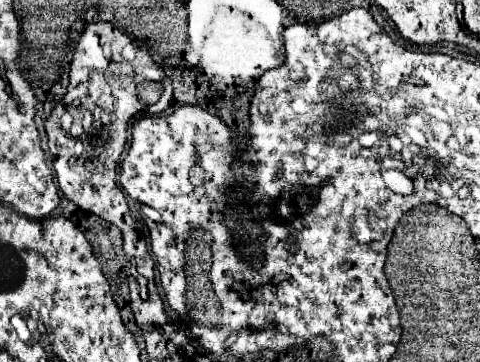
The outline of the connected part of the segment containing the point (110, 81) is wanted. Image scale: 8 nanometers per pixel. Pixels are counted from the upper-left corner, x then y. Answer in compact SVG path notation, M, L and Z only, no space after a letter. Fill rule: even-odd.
M108 22L88 24L74 50L74 58L70 62L69 86L64 96L78 96L78 98L85 98L86 105L89 104L92 107L93 104L92 126L88 128L86 136L80 136L80 138L70 136L68 140L66 138L68 132L60 128L60 120L46 122L46 128L50 132L48 136L52 136L52 140L58 144L54 152L54 172L56 172L60 190L64 192L68 200L72 200L82 210L88 210L122 230L126 256L136 262L136 272L148 280L146 290L140 286L138 278L134 276L128 282L130 306L142 332L160 332L164 324L168 324L168 316L164 312L162 298L154 284L154 260L150 258L144 238L136 232L128 202L116 184L116 164L126 144L128 120L138 112L136 84L144 80L162 82L164 76L166 76L164 70L152 60L152 54L146 48L140 48L134 38L120 32L120 28Z

